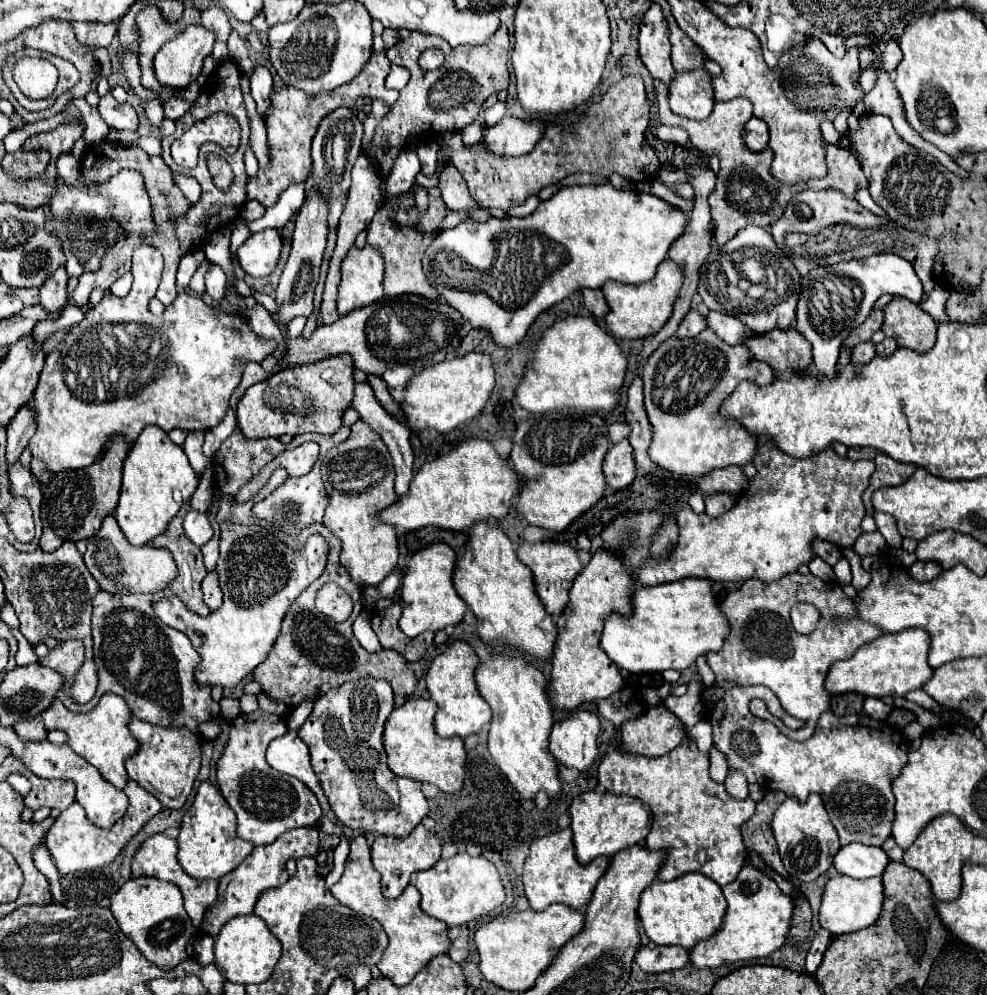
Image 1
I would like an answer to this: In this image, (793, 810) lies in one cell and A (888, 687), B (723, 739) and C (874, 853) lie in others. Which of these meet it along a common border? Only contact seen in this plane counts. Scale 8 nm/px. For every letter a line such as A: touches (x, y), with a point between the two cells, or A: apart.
A: apart
B: touches (824, 809)
C: touches (834, 855)

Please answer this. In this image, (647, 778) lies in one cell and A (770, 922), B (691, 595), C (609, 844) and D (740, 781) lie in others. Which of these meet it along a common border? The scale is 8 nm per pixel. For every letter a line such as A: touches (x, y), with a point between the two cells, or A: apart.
A: touches (736, 876)
B: apart
C: touches (629, 796)
D: touches (730, 796)

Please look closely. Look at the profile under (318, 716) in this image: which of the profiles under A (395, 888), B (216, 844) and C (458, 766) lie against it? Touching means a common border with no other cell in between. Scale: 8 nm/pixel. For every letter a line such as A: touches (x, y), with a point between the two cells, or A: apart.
A: touches (397, 837)
B: apart
C: touches (386, 754)

